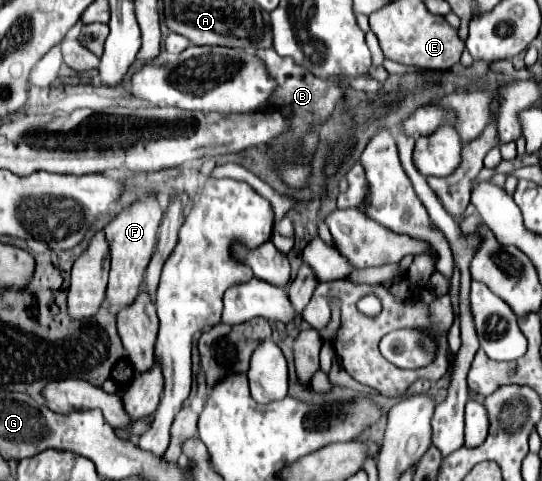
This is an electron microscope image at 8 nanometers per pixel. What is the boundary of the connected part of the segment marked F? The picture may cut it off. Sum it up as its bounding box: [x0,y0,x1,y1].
[103,199,163,317]

